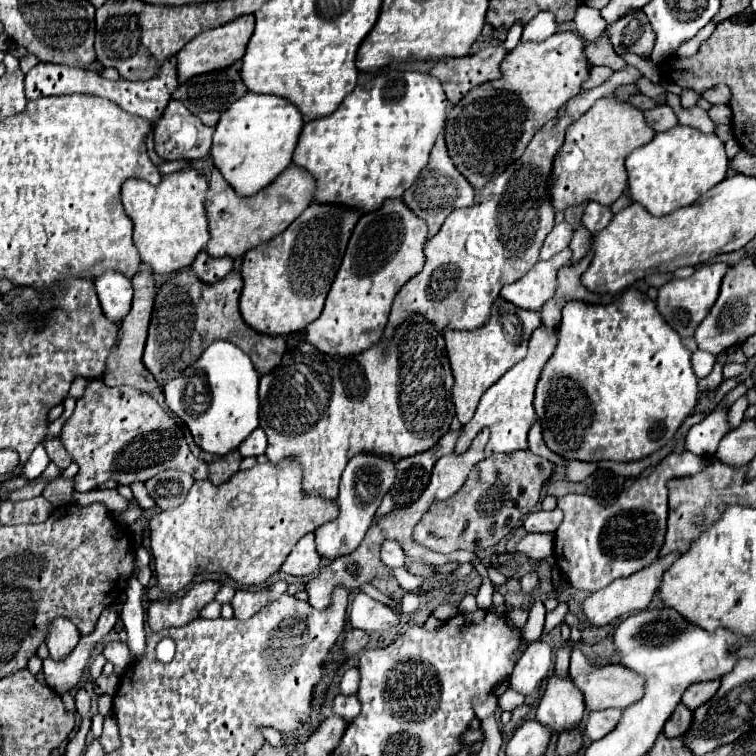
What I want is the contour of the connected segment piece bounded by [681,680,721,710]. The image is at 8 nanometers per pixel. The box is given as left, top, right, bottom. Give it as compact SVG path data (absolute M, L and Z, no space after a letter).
M707 680L707 682L697 682L697 684L691 684L685 694L683 694L683 704L691 710L699 708L701 704L705 704L709 698L713 698L713 694L717 692L717 688L721 686L719 684L721 680Z

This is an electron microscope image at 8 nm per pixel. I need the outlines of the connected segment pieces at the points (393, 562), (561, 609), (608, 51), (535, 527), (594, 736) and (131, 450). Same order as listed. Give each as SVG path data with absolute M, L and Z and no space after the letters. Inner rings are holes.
M385 540L383 548L381 548L381 560L389 568L403 568L405 566L405 554L403 554L403 550L395 542L391 542L391 540Z
M559 602L558 606L551 612L546 614L544 631L539 640L553 630L559 623L564 620L565 615L569 610L568 604Z
M607 34L597 42L597 44L587 44L585 48L585 54L587 54L587 60L593 64L593 66L609 66L613 70L621 70L625 66L625 62L615 54Z
M555 508L551 512L539 510L539 512L533 512L527 516L523 528L527 532L555 532L559 528L561 520L563 520L563 512L559 508Z
M607 708L607 710L591 712L587 722L585 722L585 734L591 740L599 740L599 738L607 736L607 732L617 726L617 720L621 720L619 708Z
M91 380L85 390L85 396L77 400L73 416L63 426L61 442L65 444L73 460L79 464L79 472L73 480L73 488L77 492L93 490L97 484L113 478L115 472L135 472L139 482L147 482L149 478L157 476L157 472L163 470L181 470L191 474L195 480L207 478L207 464L191 454L185 436L181 428L175 424L175 420L149 394L139 392L131 386L109 388L103 384L103 380Z

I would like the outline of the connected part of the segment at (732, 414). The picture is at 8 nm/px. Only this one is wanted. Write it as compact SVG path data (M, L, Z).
M741 396L741 398L737 398L737 402L729 408L729 422L731 422L731 426L733 426L733 428L737 428L737 426L741 424L741 420L743 420L743 414L745 414L747 406L749 406L747 396Z

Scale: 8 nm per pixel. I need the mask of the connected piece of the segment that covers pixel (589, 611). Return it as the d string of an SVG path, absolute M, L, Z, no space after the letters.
M675 552L675 554L663 556L663 558L659 558L657 562L653 562L651 566L643 568L641 572L635 572L635 574L629 576L629 578L613 580L613 582L611 582L609 586L605 586L603 590L591 594L591 596L583 602L583 612L585 612L587 620L589 620L591 624L595 624L595 626L605 626L605 624L609 624L609 622L613 622L613 620L617 620L617 618L621 618L621 616L625 616L625 614L633 614L633 612L645 610L645 608L649 606L649 602L651 602L651 598L653 598L653 594L655 594L659 582L661 582L663 572L675 562L677 556L681 556L681 554Z

